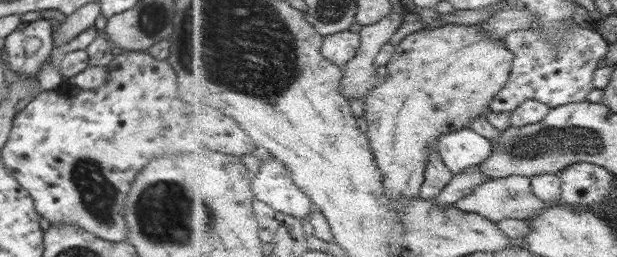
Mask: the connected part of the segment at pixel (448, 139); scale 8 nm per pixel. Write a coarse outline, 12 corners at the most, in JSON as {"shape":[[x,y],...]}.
{"shape":[[471,126],[444,133],[438,142],[456,175],[494,155],[491,138]]}

